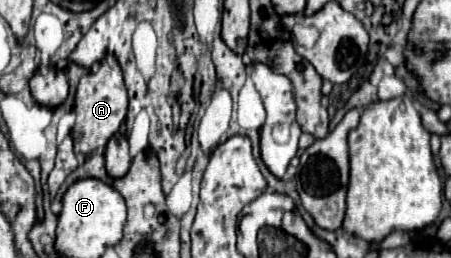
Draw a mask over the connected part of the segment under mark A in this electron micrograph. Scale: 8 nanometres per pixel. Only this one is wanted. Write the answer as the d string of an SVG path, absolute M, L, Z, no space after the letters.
M107 53L99 65L97 73L87 73L81 77L77 93L75 93L75 113L77 121L73 125L73 141L77 155L91 155L95 149L105 147L109 137L117 133L127 115L127 89L123 83L123 73L119 61L113 53Z

